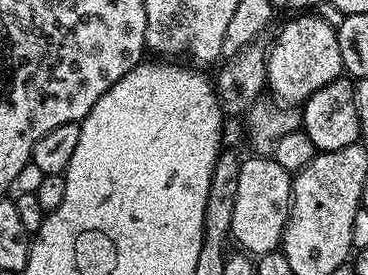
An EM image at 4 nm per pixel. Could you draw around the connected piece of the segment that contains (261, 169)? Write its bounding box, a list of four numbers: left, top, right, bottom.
[230,156,293,256]

